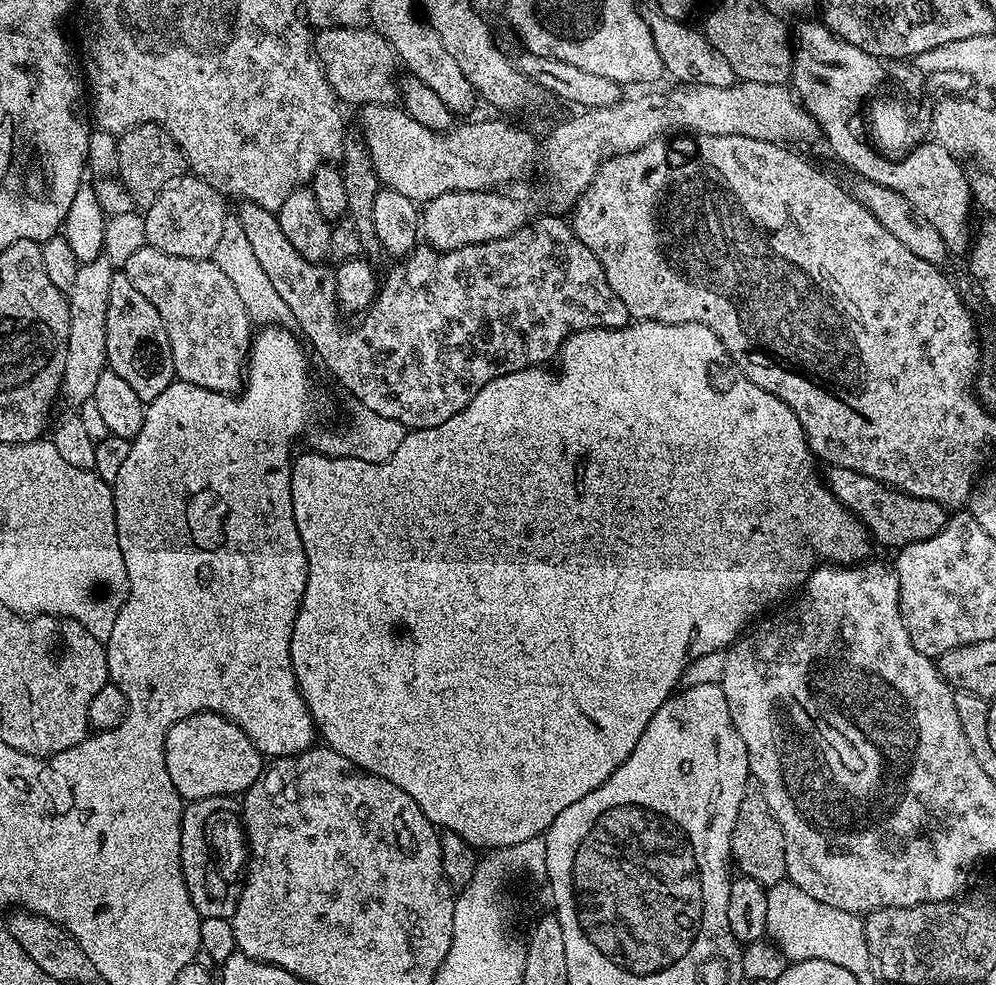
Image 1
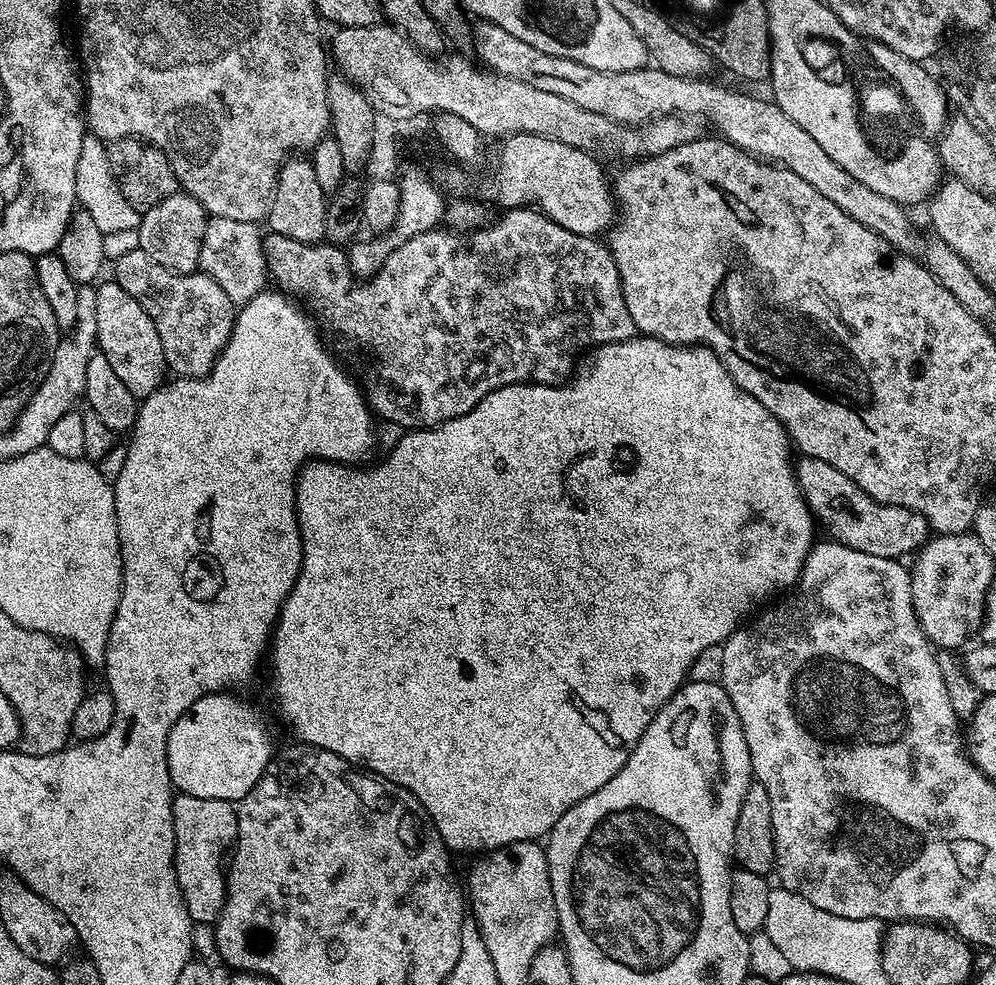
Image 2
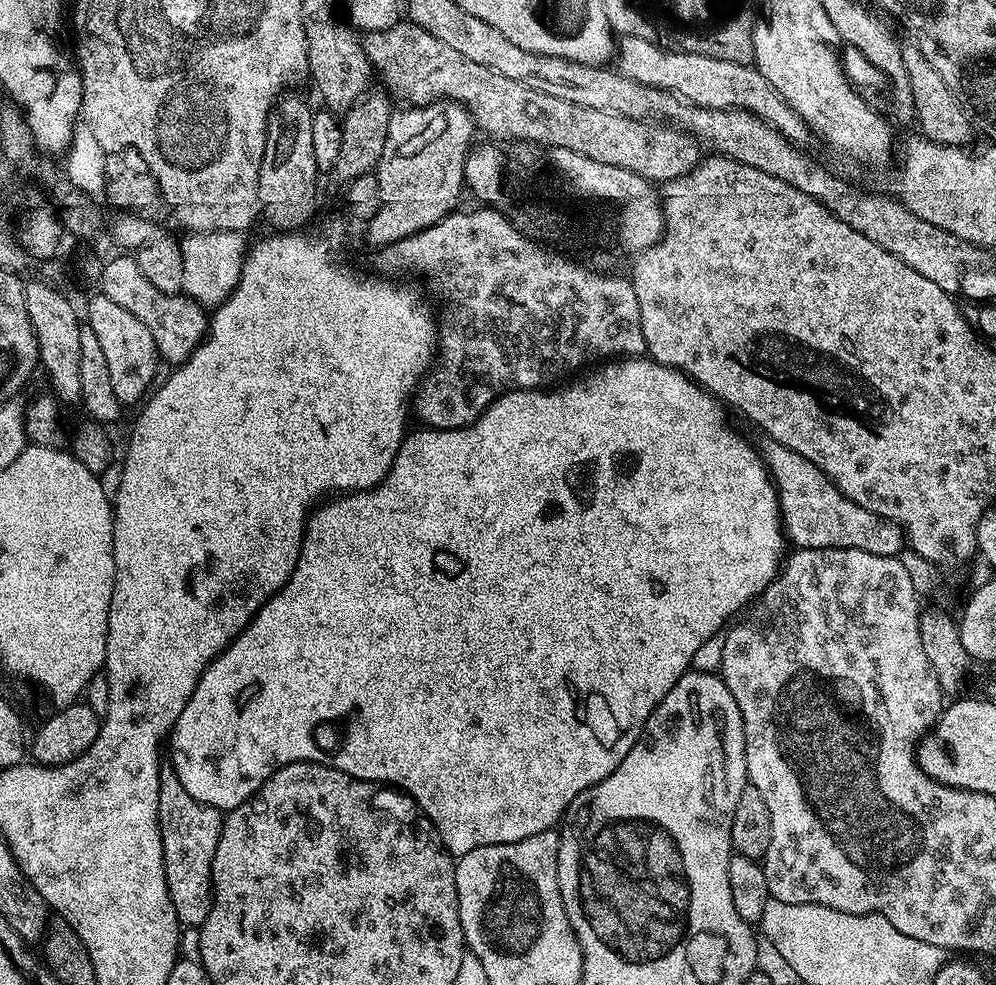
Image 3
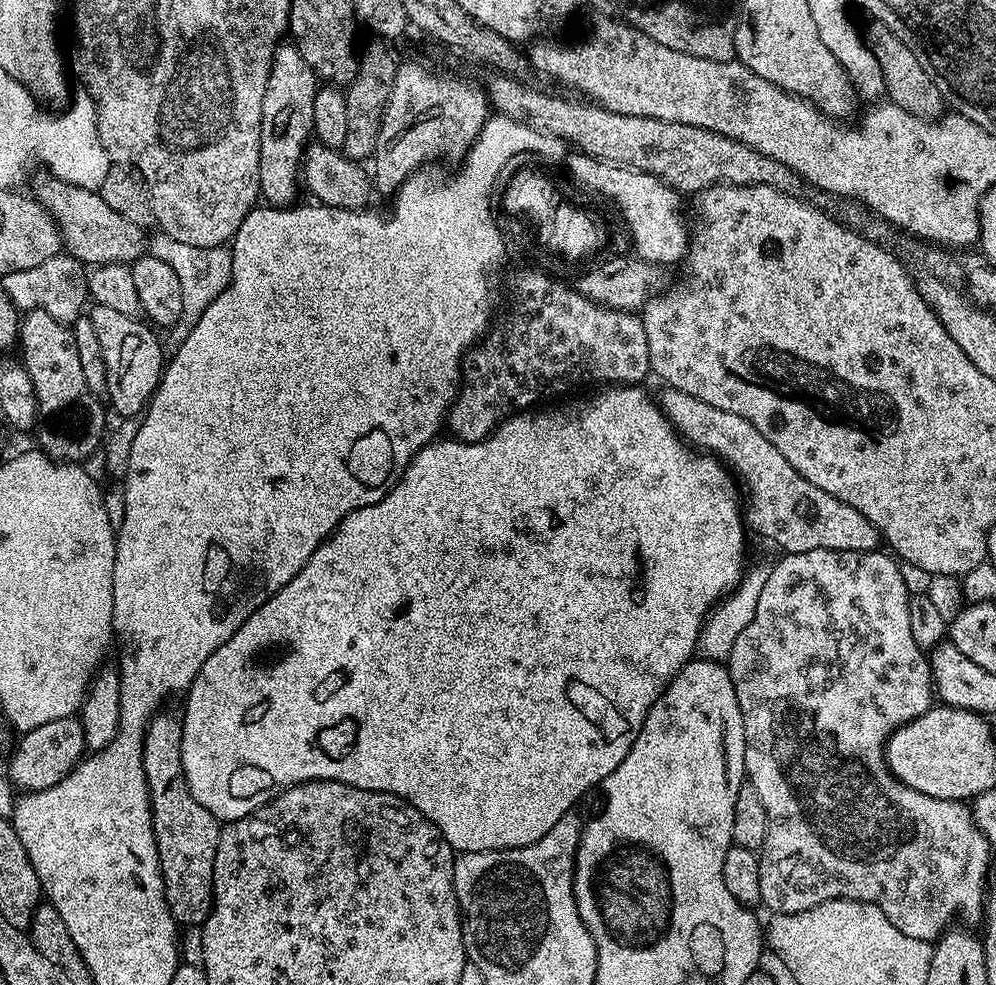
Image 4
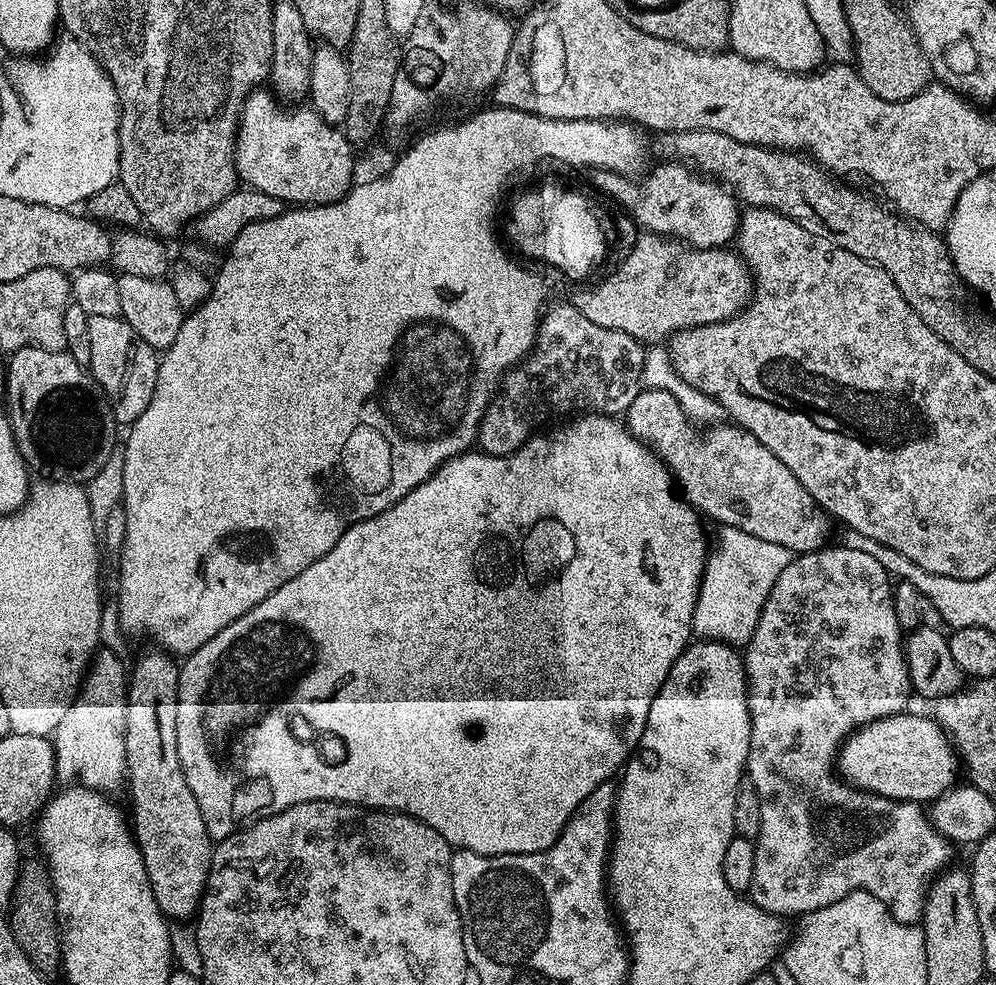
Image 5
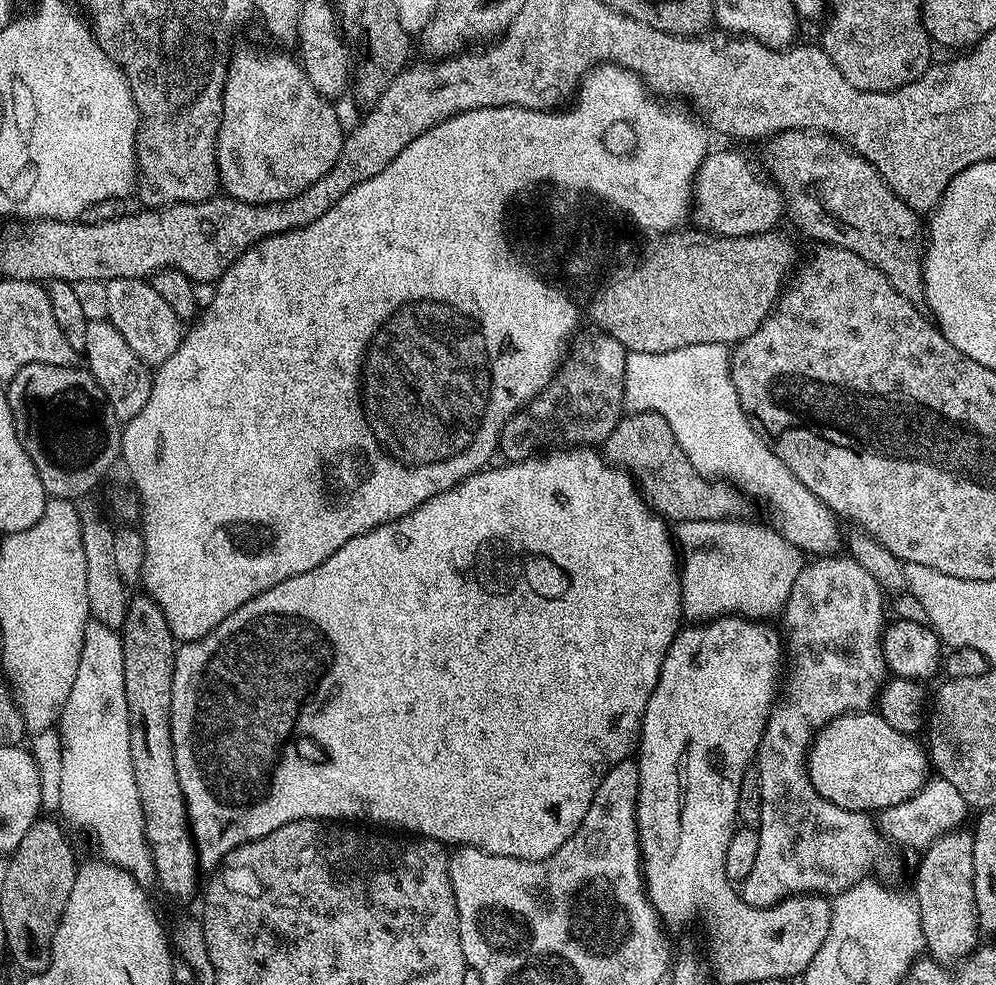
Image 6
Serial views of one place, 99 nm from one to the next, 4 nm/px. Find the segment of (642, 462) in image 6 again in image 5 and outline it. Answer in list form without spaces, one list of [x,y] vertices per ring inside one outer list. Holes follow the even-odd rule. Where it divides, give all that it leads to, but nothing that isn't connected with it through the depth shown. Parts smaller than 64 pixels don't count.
[[[641,387],[638,398],[630,402],[626,413],[626,427],[634,434],[634,438],[651,448],[667,466],[679,495],[701,517],[709,516],[710,519],[717,520],[717,525],[743,530],[744,533],[754,534],[754,538],[762,538],[766,542],[778,542],[778,546],[786,546],[794,554],[816,552],[829,543],[828,513],[814,502],[806,486],[802,486],[802,482],[798,482],[798,478],[794,478],[794,474],[786,470],[785,464],[778,462],[778,458],[774,458],[774,454],[770,454],[770,450],[766,450],[766,446],[762,446],[762,442],[758,442],[758,438],[754,438],[754,434],[744,428],[732,422],[720,422],[700,430],[704,432],[695,432],[692,429],[695,427],[674,394],[645,387]]]

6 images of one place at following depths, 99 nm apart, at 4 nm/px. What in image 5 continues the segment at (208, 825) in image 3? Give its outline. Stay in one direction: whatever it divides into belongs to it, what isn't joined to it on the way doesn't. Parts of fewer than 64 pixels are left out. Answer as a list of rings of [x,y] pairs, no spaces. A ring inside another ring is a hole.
[[[163,650],[156,652],[144,652],[136,660],[136,665],[131,665],[130,675],[126,680],[126,750],[124,751],[124,762],[126,765],[126,788],[132,791],[132,812],[130,811],[130,827],[136,838],[136,845],[140,847],[142,862],[146,866],[146,874],[150,878],[150,886],[154,890],[154,898],[160,909],[164,911],[165,917],[173,921],[184,920],[187,916],[195,917],[200,911],[200,900],[204,897],[204,887],[208,884],[208,875],[212,865],[212,849],[214,841],[206,830],[206,822],[202,818],[202,810],[198,810],[198,802],[194,799],[193,792],[186,782],[186,774],[182,770],[182,762],[178,758],[178,682],[180,681],[180,664],[169,653]]]

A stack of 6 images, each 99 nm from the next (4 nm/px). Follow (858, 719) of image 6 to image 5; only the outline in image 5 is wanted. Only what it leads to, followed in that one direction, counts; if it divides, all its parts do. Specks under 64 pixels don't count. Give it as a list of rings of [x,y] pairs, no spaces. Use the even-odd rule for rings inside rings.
[[[905,710],[899,716],[887,716],[857,728],[840,746],[839,775],[862,792],[873,792],[891,800],[931,802],[953,787],[957,783],[958,756],[952,741],[931,715],[911,716],[910,713]]]

